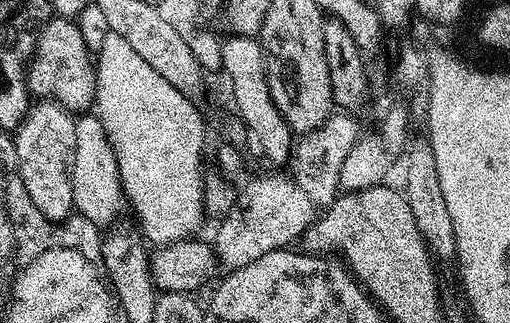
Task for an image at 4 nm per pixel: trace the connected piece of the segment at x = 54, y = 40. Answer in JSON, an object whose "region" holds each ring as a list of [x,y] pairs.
{"region":[[[52,16],[38,31],[34,55],[27,66],[31,93],[57,102],[71,114],[82,114],[93,107],[96,74],[92,52],[84,42],[77,21]]]}

